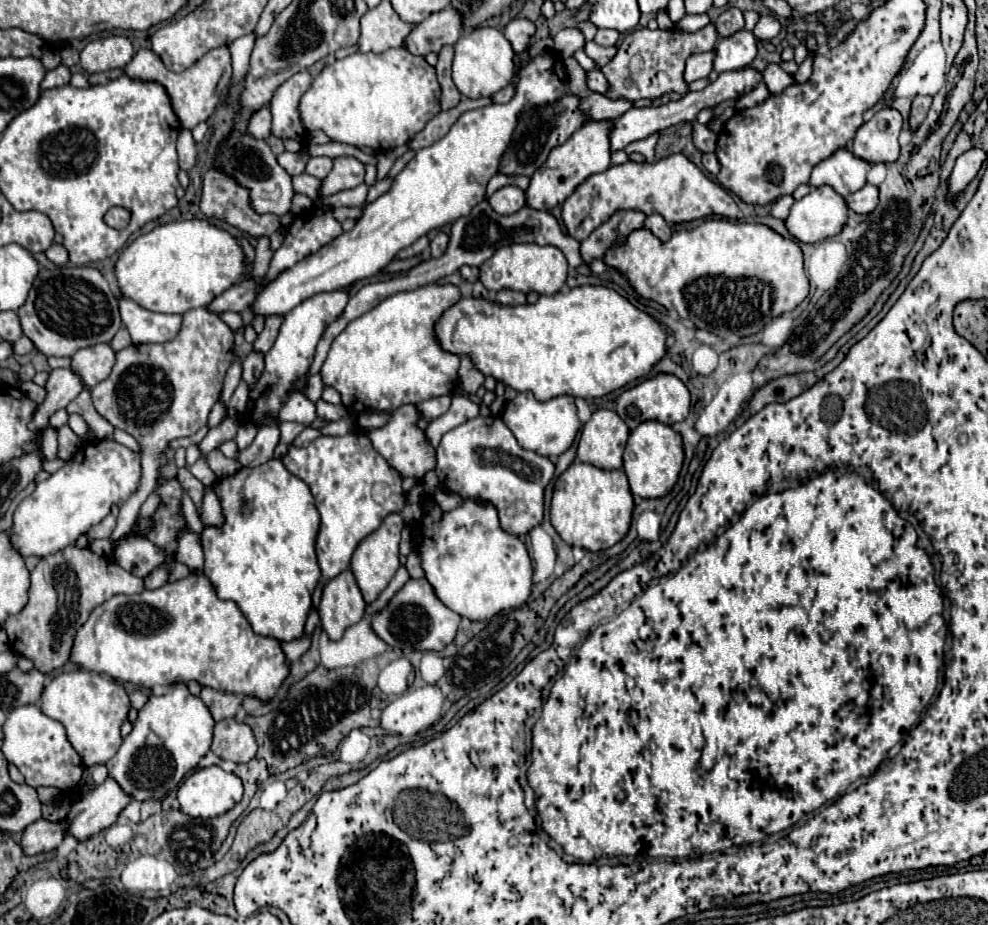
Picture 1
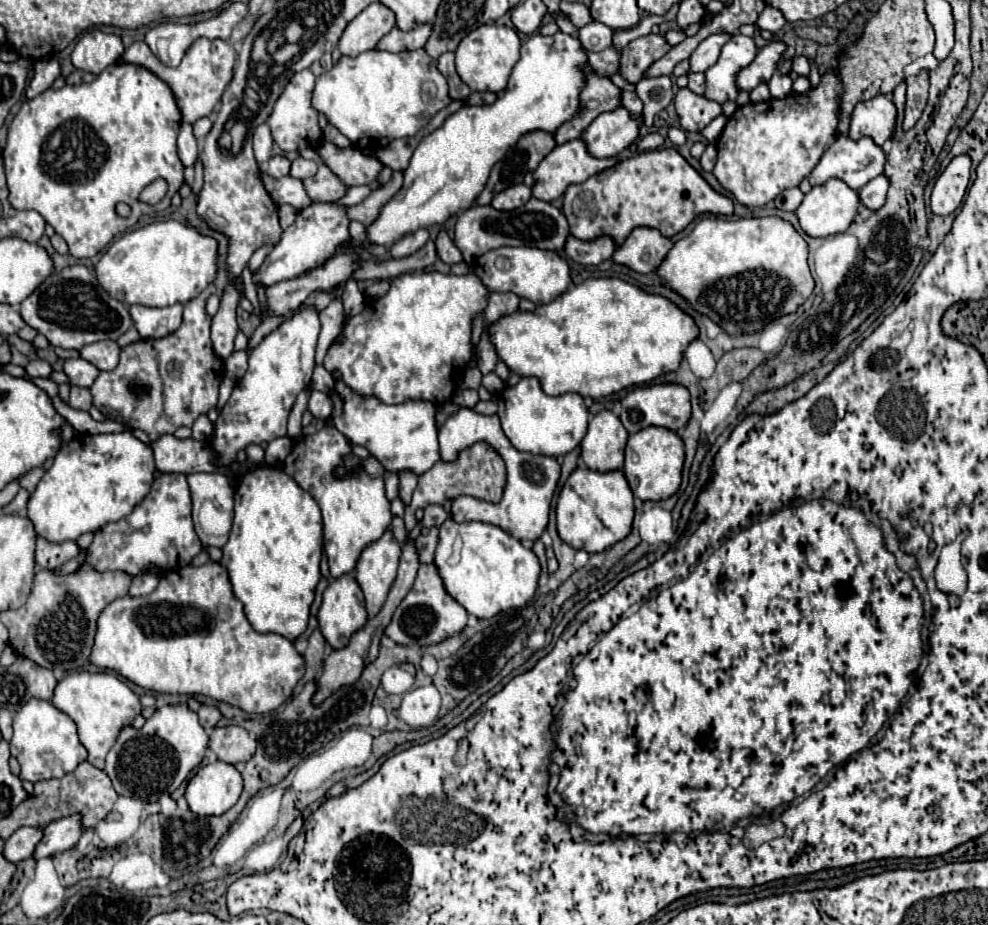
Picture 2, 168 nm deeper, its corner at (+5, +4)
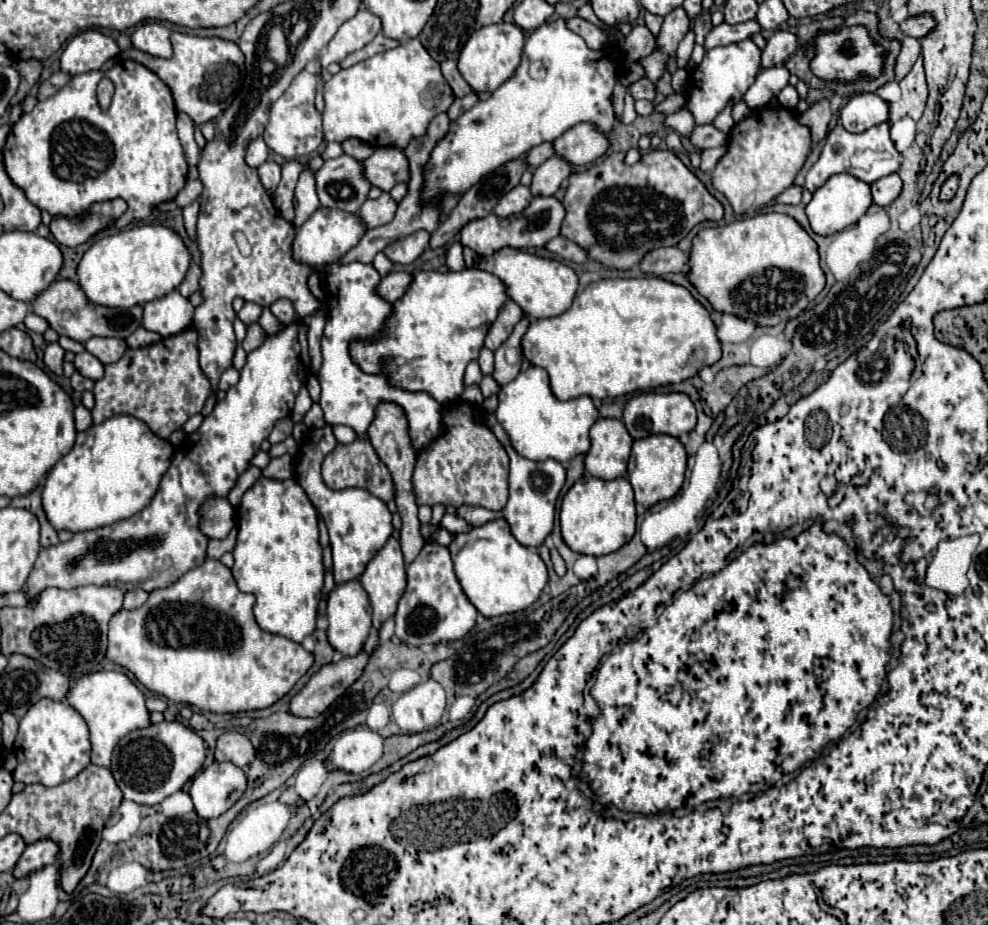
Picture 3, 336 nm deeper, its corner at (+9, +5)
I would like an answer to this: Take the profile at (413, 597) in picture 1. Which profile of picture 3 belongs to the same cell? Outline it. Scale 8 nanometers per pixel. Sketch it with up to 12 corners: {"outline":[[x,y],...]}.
{"outline":[[446,546],[406,568],[394,634],[410,646],[452,642],[478,612]]}

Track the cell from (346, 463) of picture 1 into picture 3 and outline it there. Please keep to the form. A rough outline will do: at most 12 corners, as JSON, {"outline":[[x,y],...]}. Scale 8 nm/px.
{"outline":[[330,424],[300,446],[294,478],[328,526],[336,584],[358,578],[394,530],[384,500],[328,490]]}

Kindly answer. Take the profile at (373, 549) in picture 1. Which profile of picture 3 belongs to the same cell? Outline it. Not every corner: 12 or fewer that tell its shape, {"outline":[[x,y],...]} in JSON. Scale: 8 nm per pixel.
{"outline":[[396,538],[366,564],[360,584],[372,624],[394,616],[406,586]]}

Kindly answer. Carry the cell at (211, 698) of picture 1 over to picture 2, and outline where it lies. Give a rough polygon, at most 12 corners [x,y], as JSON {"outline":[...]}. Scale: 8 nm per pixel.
{"outline":[[212,705],[198,709],[200,725],[210,733],[220,715]]}

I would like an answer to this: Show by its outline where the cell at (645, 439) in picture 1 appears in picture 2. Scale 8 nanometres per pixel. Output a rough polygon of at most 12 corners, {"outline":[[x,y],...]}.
{"outline":[[674,431],[630,435],[624,475],[634,497],[662,501],[682,483]]}

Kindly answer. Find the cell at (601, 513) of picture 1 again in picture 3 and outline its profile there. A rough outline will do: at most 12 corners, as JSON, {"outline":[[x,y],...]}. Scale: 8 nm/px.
{"outline":[[582,476],[560,506],[564,542],[604,556],[636,530],[626,478]]}

